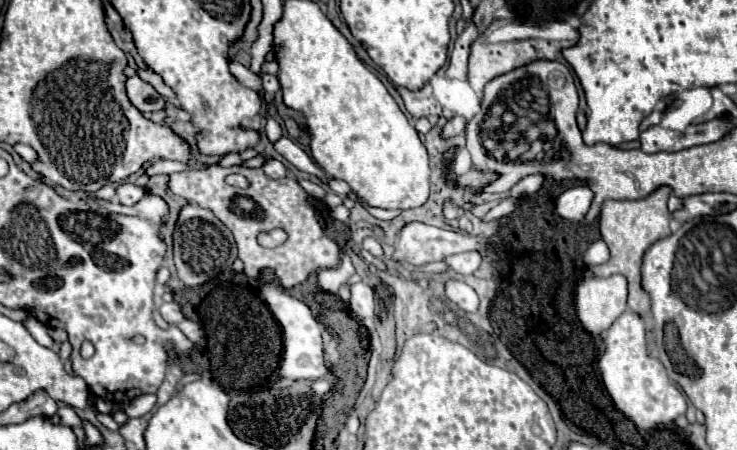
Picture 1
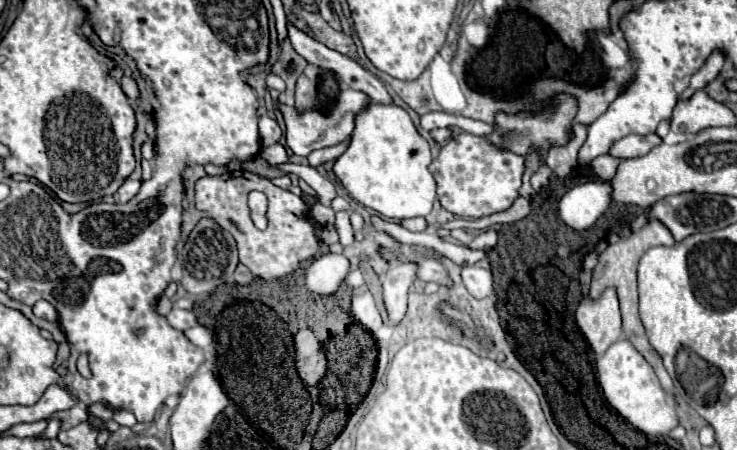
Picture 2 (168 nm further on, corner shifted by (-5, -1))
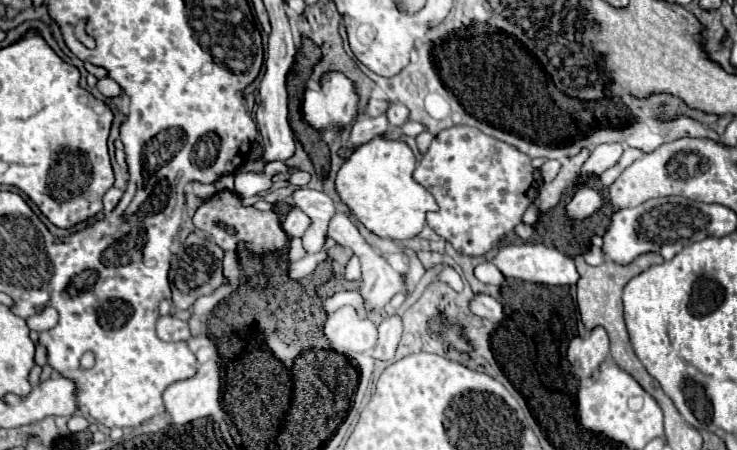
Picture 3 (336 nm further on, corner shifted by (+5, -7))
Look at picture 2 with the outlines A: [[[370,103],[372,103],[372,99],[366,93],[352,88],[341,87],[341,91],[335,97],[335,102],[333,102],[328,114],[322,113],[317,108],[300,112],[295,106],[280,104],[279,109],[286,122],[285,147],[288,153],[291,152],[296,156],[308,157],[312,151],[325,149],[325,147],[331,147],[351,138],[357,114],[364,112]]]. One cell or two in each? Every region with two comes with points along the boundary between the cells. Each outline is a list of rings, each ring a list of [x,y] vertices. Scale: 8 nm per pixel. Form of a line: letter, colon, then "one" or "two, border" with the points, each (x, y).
A: one

